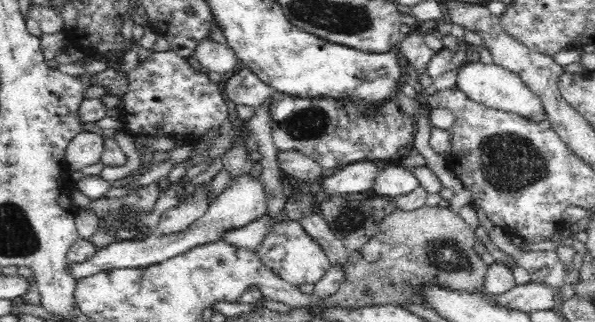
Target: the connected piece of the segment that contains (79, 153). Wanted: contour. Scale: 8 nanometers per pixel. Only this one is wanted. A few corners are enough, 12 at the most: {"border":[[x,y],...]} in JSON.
{"border":[[82,131],[66,146],[65,164],[81,171],[101,161],[105,135]]}

